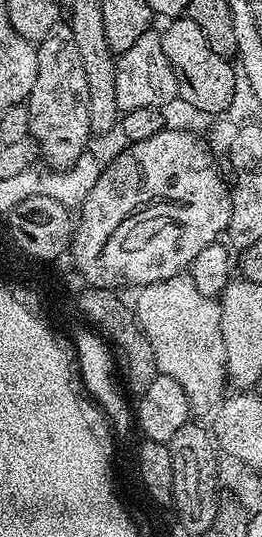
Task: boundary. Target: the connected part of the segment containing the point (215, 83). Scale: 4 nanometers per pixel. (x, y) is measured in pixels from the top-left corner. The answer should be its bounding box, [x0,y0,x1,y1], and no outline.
[160,17,233,117]

